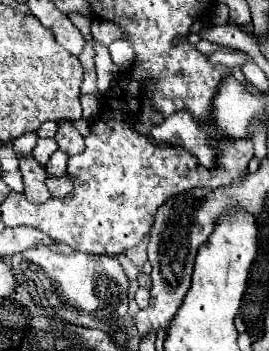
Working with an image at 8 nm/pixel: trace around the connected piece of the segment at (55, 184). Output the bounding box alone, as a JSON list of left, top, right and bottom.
[47,174,71,196]

